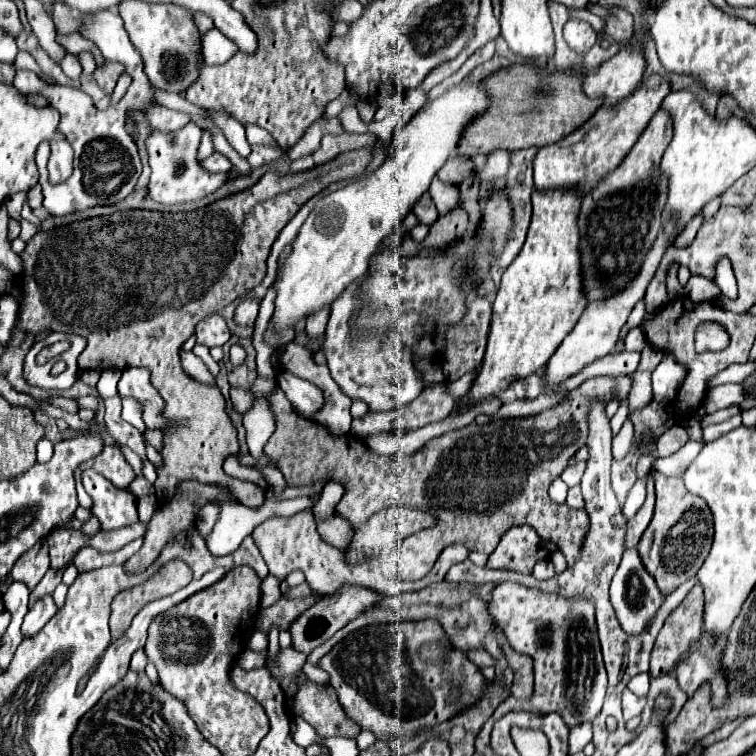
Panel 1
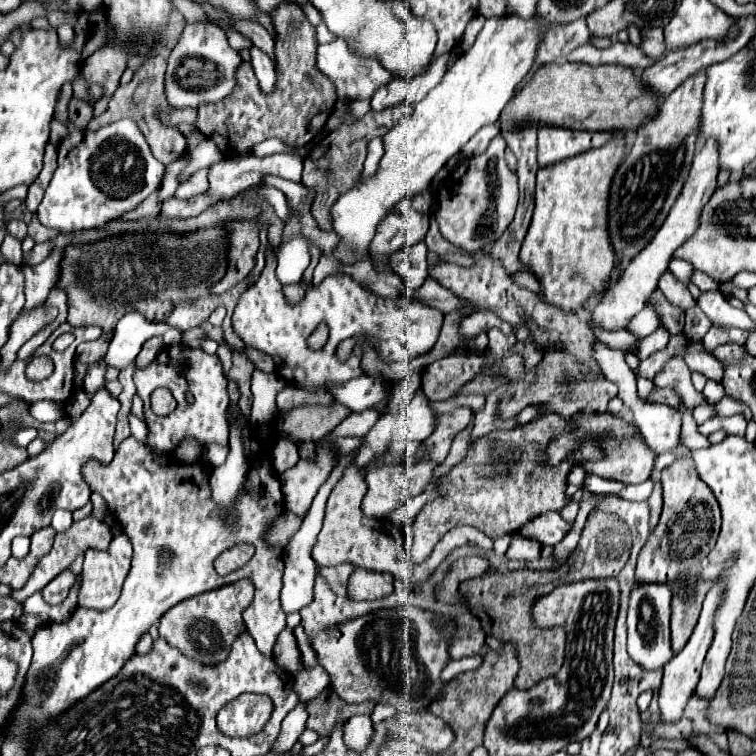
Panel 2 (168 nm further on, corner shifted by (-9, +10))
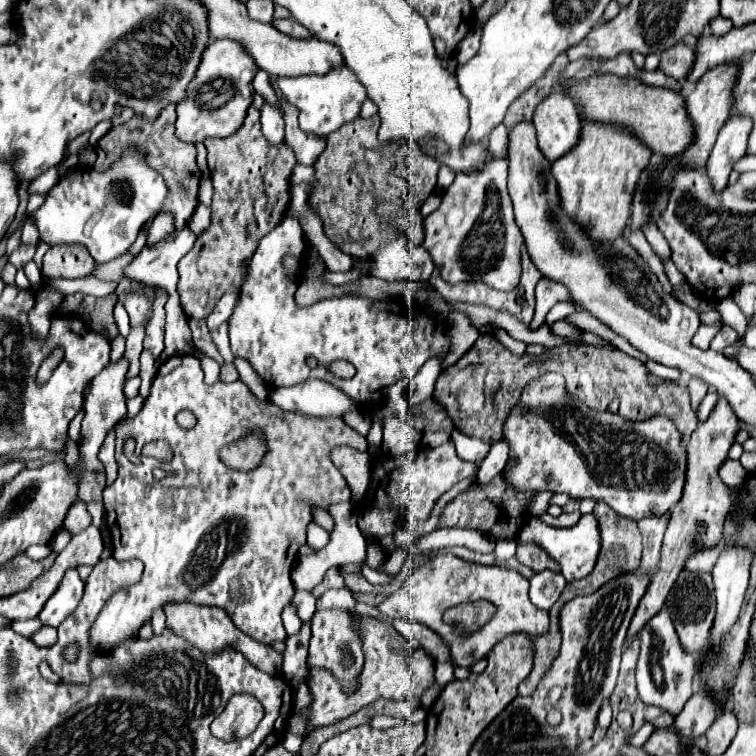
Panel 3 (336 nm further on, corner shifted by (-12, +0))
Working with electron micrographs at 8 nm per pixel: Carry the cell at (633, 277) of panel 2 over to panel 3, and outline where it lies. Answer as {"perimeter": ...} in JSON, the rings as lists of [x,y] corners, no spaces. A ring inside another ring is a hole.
{"perimeter":[[[728,119],[718,133],[712,153],[704,165],[712,189],[720,193],[728,185],[728,175],[738,159],[744,157],[744,147],[748,143],[748,119]]]}

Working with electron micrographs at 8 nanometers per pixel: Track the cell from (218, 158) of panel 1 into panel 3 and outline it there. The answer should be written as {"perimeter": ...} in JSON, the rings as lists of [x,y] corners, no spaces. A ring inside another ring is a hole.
{"perimeter":[[[160,213],[158,217],[154,217],[154,223],[150,227],[150,235],[148,235],[148,243],[160,241],[164,239],[164,235],[168,235],[170,231],[174,231],[174,223],[172,223],[172,215],[170,213]]]}

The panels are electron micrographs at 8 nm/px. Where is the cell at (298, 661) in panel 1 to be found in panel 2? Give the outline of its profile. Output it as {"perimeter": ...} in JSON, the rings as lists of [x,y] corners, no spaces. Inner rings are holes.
{"perimeter":[[[287,627],[279,633],[277,637],[277,645],[273,647],[273,659],[275,663],[283,669],[283,671],[289,671],[289,673],[299,673],[303,667],[301,667],[301,655],[299,655],[299,649],[297,649],[297,643],[295,643],[295,635],[293,631]]]}

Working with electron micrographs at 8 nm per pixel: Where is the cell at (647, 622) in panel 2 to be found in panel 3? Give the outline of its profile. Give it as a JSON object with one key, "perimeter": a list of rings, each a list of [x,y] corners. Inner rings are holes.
{"perimeter":[[[662,609],[640,631],[640,657],[636,665],[636,683],[640,699],[648,705],[658,705],[670,711],[672,715],[678,715],[684,703],[688,701],[688,695],[692,695],[694,691],[692,677],[694,657],[680,649],[680,641],[670,621],[670,615],[666,609]]]}

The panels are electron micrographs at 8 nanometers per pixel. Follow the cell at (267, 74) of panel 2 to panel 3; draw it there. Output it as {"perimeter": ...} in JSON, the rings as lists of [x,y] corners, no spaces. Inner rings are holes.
{"perimeter":[[[264,101],[260,109],[260,121],[262,121],[262,133],[270,143],[280,143],[284,139],[284,115],[278,107]]]}

